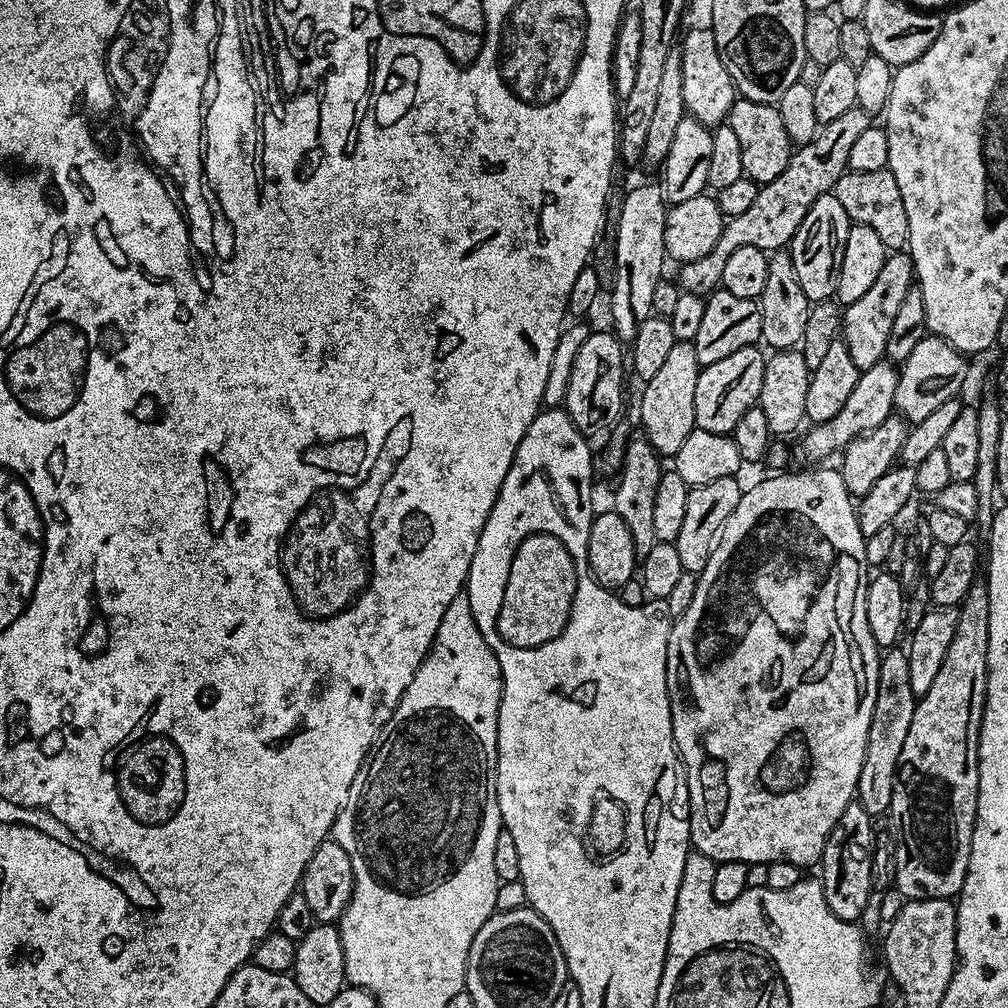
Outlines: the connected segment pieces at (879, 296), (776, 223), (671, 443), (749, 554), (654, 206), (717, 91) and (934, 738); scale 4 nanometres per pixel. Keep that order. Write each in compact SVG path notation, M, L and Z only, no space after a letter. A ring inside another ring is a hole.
M896 250L891 254L885 255L882 271L878 273L878 279L870 285L870 290L858 298L858 302L847 305L842 312L842 339L850 358L854 358L854 366L858 366L861 372L870 370L880 360L885 359L884 351L886 350L886 341L890 335L890 326L894 323L894 318L898 314L898 309L906 298L906 290L914 287L914 277L916 271L912 265L912 258L907 251Z
M855 107L846 110L842 118L834 118L834 122L823 125L814 139L808 144L799 145L788 160L786 170L778 174L766 185L763 185L754 198L750 210L731 217L725 223L722 234L710 250L710 254L702 254L702 258L694 258L679 270L678 283L683 291L707 297L721 287L722 270L734 250L742 250L742 246L754 246L769 254L791 245L798 226L802 226L802 218L818 202L820 196L829 195L835 189L838 178L849 171L850 150L854 142L868 128L873 127L874 120L869 112Z
M677 340L658 374L654 374L654 378L643 385L644 393L640 396L640 424L644 427L642 436L661 458L675 458L682 442L686 442L686 438L696 427L694 389L698 387L701 367L695 343L691 340Z
M816 466L813 472L792 472L787 474L772 474L769 480L764 480L761 484L756 484L752 489L741 491L738 506L734 506L734 514L726 521L726 526L722 530L722 538L710 554L710 562L698 574L697 589L694 590L694 596L690 599L689 609L681 616L675 617L672 621L670 637L672 637L672 648L666 646L666 682L668 698L671 704L671 728L672 736L675 738L676 750L684 766L684 784L686 792L688 788L688 812L686 819L688 822L688 831L690 833L690 844L695 851L706 854L714 861L737 860L743 864L773 864L775 860L789 860L791 864L807 866L821 859L824 855L824 847L828 841L828 836L834 830L838 818L842 818L842 810L846 810L848 804L853 803L856 796L856 787L858 778L862 774L862 762L866 754L868 745L868 731L870 730L870 718L874 714L874 698L878 694L878 670L880 669L881 649L876 647L874 634L870 634L870 622L866 622L866 590L870 579L869 562L866 558L866 546L864 545L866 537L858 526L856 517L857 505L854 503L854 497L846 490L846 482L841 478L839 471L835 467L824 468L828 466ZM848 592L848 636L844 633L844 624L840 621L840 608L844 604L843 596Z
M640 184L633 192L629 191L624 198L622 206L622 218L618 218L618 226L614 229L616 236L616 285L612 288L612 324L611 331L615 332L621 342L630 342L636 336L638 326L646 322L646 318L653 315L652 299L654 298L654 286L665 275L664 260L664 231L666 230L666 201L663 187L656 184Z
M711 27L692 28L688 33L686 32L683 33L678 44L682 62L684 107L690 113L691 119L696 120L699 124L719 126L727 121L728 112L738 98L736 87L726 66L722 66L722 58L718 54L718 46Z
M977 582L970 586L966 598L958 605L958 627L954 630L954 638L950 638L950 650L946 650L946 658L942 658L942 666L938 666L938 675L926 690L924 696L919 697L914 710L914 719L910 722L910 730L906 734L906 743L902 746L902 754L898 754L896 767L896 781L892 795L890 816L900 823L900 836L894 840L894 855L896 857L895 888L908 900L952 900L959 897L966 870L970 862L970 846L976 825L976 807L978 806L978 746L980 745L980 723L984 717L984 695L988 692L988 647L990 646L990 598L988 597L987 583Z

